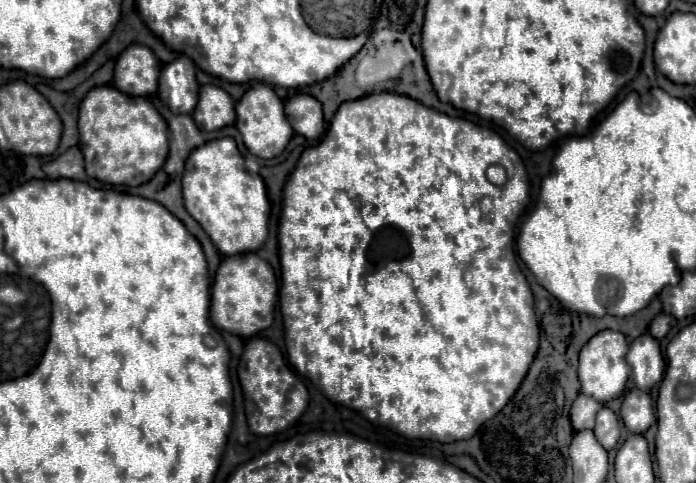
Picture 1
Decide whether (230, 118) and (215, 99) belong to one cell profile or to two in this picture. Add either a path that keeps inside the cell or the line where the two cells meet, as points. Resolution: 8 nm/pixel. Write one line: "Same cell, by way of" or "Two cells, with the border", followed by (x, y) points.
Same cell, by way of (225, 110)

